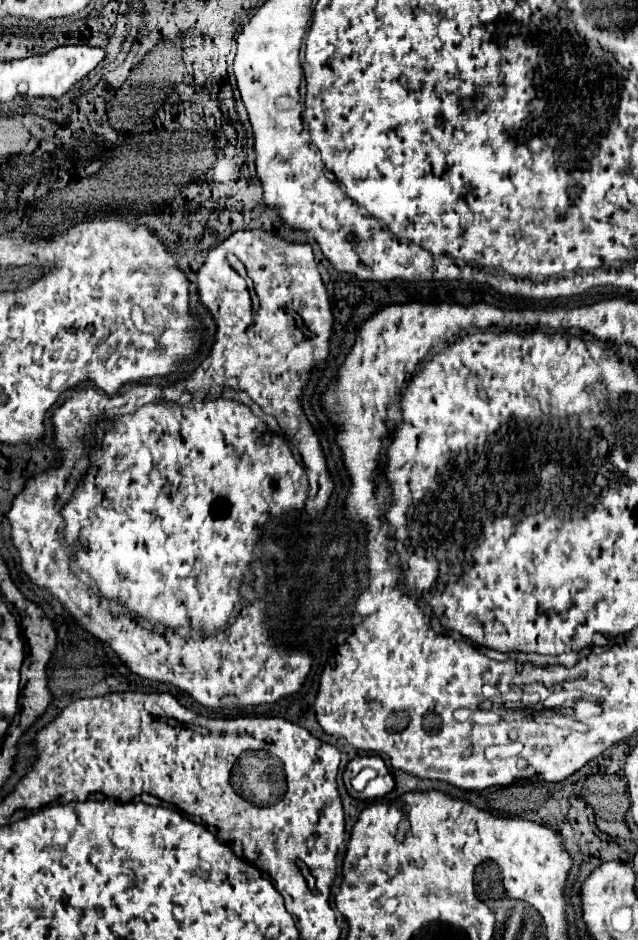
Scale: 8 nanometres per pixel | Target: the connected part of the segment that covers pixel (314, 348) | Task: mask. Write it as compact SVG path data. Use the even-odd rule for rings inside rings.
M238 230L208 254L204 266L198 272L198 292L202 304L216 320L216 342L208 358L204 358L188 378L180 380L180 384L186 386L186 392L196 394L198 398L222 392L226 388L248 392L248 396L262 408L264 414L270 414L278 420L282 434L300 452L308 476L316 480L318 486L312 504L324 510L332 492L332 480L322 456L318 434L308 424L298 400L312 366L328 356L328 342L334 322L328 292L318 274L310 244L292 244L266 230Z

